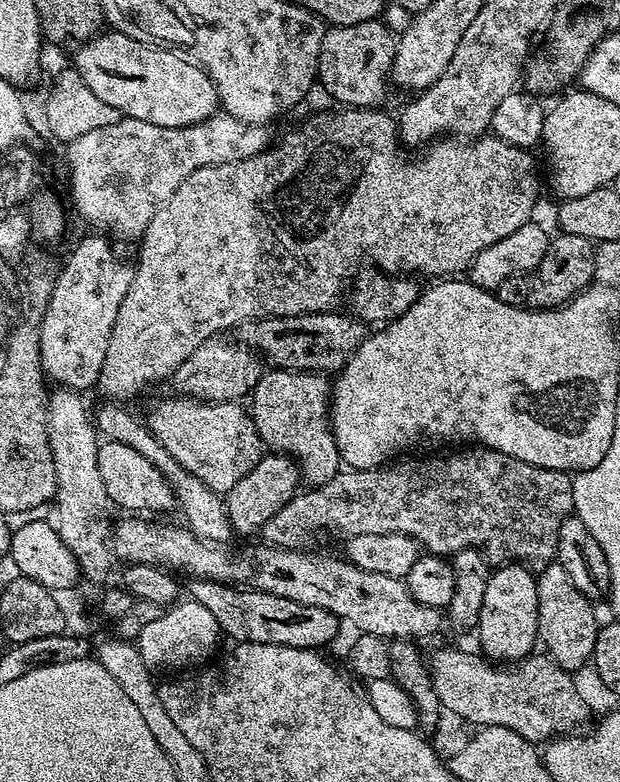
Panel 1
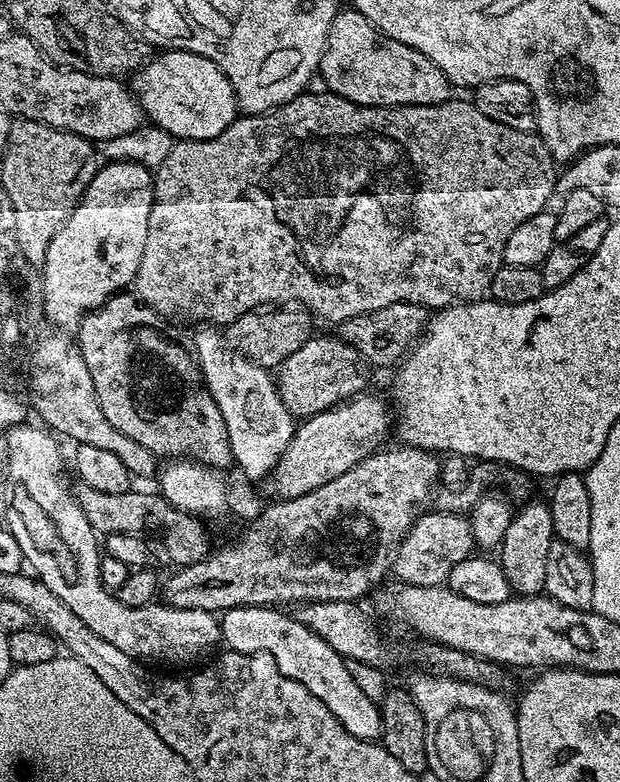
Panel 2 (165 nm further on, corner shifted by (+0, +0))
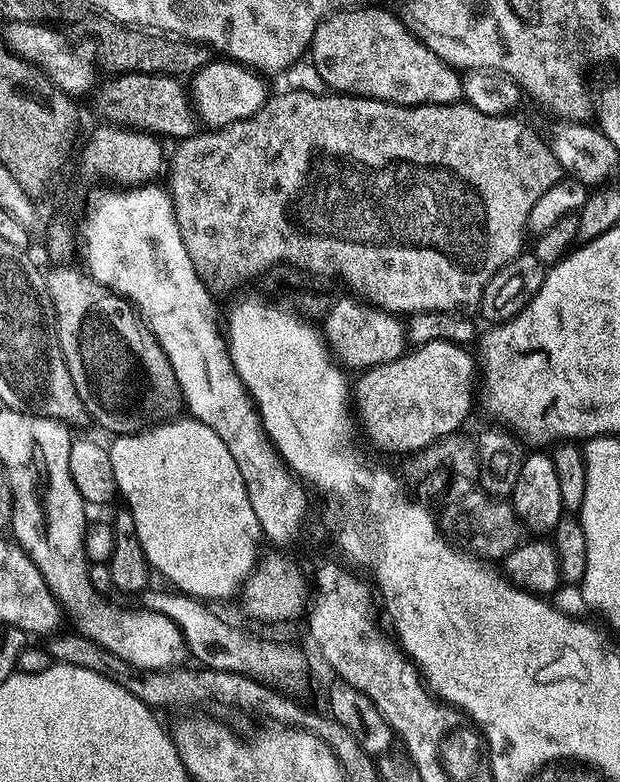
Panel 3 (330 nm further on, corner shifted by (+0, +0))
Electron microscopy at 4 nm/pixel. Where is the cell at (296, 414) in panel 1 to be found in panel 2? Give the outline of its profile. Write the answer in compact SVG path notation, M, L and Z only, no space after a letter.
M313 334L294 354L281 362L275 382L288 413L293 418L307 418L322 414L335 404L365 391L369 387L368 372L370 365L364 361L362 354L358 354L352 344L341 340L339 335Z

